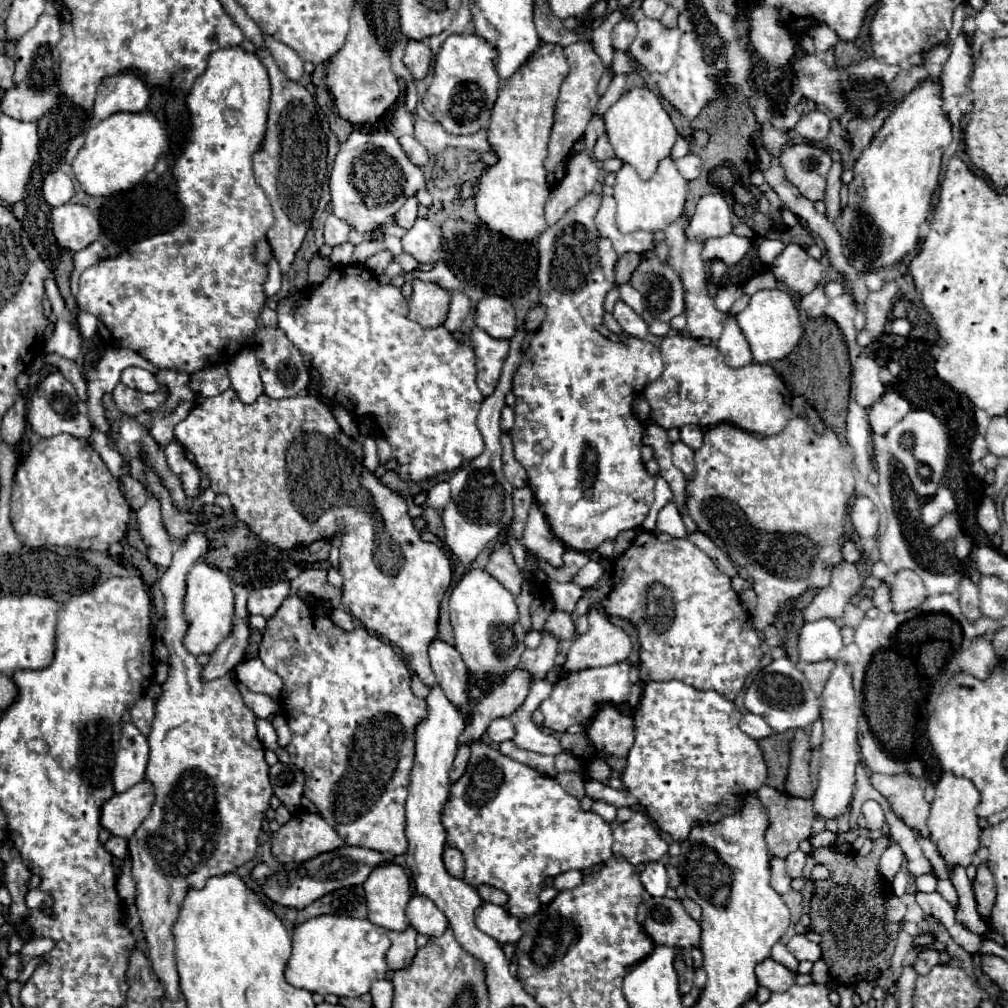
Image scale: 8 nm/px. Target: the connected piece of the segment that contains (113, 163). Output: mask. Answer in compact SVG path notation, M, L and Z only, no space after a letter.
M114 113L92 125L86 141L72 161L72 173L86 195L106 197L136 187L148 171L154 169L158 157L168 151L170 127L152 113Z

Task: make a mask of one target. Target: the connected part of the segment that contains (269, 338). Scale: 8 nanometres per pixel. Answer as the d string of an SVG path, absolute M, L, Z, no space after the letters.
M262 327L256 331L254 335L254 345L256 349L256 359L260 365L260 377L264 383L264 393L272 399L282 399L282 397L292 397L292 395L300 395L308 389L310 383L310 375L308 369L300 357L300 351L288 341L286 333L282 329L270 329L270 327Z

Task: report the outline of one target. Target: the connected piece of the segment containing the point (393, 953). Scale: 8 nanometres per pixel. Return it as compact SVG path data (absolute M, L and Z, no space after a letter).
M408 927L406 931L398 933L398 931L388 931L388 939L390 939L390 949L386 953L386 963L392 971L404 969L412 963L414 955L416 955L416 931L412 927Z

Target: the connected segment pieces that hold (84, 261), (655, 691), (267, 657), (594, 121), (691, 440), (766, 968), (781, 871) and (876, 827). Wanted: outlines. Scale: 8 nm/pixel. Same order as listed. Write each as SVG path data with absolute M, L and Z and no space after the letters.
M96 241L96 243L92 243L92 245L88 245L86 249L82 249L82 251L74 253L74 270L70 278L70 288L74 298L76 298L77 289L79 289L78 283L80 273L82 273L84 269L88 269L90 265L94 265L94 263L102 261L104 257L106 257L106 253L104 253L104 245L102 245L102 243L98 243L98 241Z
M650 681L650 683L644 685L644 695L642 695L642 699L640 699L638 709L634 711L636 741L634 741L634 745L632 745L632 749L630 749L630 753L628 753L628 757L626 757L626 769L620 773L620 781L624 783L624 789L612 789L610 785L602 785L602 783L596 781L596 779L588 779L586 785L584 785L584 787L586 787L586 795L592 797L592 799L606 801L606 803L614 805L616 809L642 805L642 807L648 811L648 815L656 821L656 825L658 825L664 833L668 833L676 843L682 843L684 839L688 839L688 833L692 831L694 825L716 823L716 821L720 821L720 817L738 813L738 811L744 807L744 797L746 797L748 793L756 793L756 791L766 783L766 773L764 773L766 767L764 767L764 759L762 759L760 747L758 747L758 743L756 743L752 737L748 737L746 733L740 731L740 727L738 727L740 719L742 719L742 713L738 711L738 707L736 707L732 701L724 699L722 695L718 695L716 691L698 691L698 689L690 687L690 685L684 685L682 681L662 681L662 683Z
M288 595L284 599L284 605L280 605L280 609L276 611L276 617L272 617L272 621L266 621L266 629L258 645L258 657L268 669L278 673L280 679L284 681L284 693L280 693L280 707L284 711L288 727L292 729L292 741L286 749L290 753L290 763L294 763L306 775L304 795L316 805L318 813L328 821L328 825L332 825L336 833L340 833L346 845L366 847L366 849L374 849L386 855L404 855L408 849L408 839L404 835L404 827L406 827L404 803L408 795L408 789L406 789L408 777L410 777L410 769L414 763L414 733L416 733L416 725L428 715L428 705L424 699L416 697L410 691L410 671L402 655L388 641L370 635L364 627L356 627L354 631L344 631L338 625L334 625L328 615L316 615L316 611L308 607L300 595Z
M592 115L590 123L588 123L586 131L584 131L588 151L592 151L592 145L596 143L596 139L598 139L602 133L604 133L604 119L602 119L602 115Z
M686 425L680 429L680 439L694 451L700 449L702 437L704 437L704 433L702 433L702 427L698 427L698 425Z
M764 959L760 965L756 965L756 979L758 985L768 987L770 991L786 991L794 983L794 975L772 959Z
M770 857L770 885L772 885L772 889L776 891L776 893L788 893L790 891L790 877L788 877L788 873L786 873L786 869L784 869L784 859L780 859L780 857Z
M866 801L862 805L862 815L866 817L866 823L868 823L870 831L880 831L884 827L884 821L886 821L884 811L876 801Z

